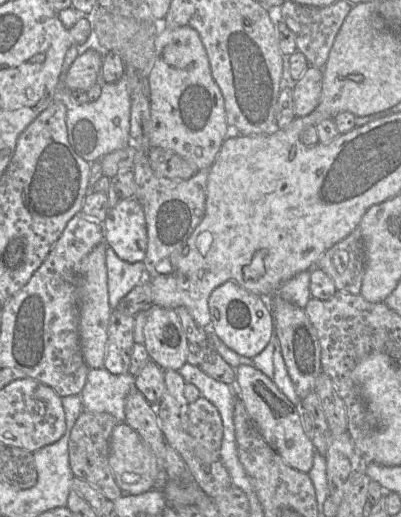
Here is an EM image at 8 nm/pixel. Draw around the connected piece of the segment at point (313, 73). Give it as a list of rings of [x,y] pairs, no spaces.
[[[309,66],[302,77],[292,84],[296,117],[309,115],[318,105],[322,92],[322,69]]]

